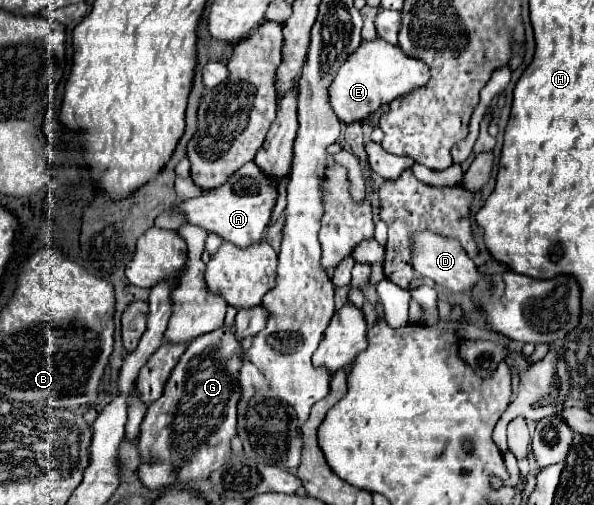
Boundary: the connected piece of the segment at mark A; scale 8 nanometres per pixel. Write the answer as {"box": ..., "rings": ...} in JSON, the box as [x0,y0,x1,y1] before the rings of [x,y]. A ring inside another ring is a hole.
{"box":[172,162,278,248],"rings":[[[250,162],[242,166],[234,176],[230,176],[222,188],[216,188],[214,192],[202,192],[196,198],[176,204],[172,208],[172,214],[182,214],[188,224],[200,226],[238,248],[248,248],[250,244],[258,244],[262,240],[270,222],[272,208],[276,204],[276,196],[278,190],[270,178],[266,178],[260,168]]]}

